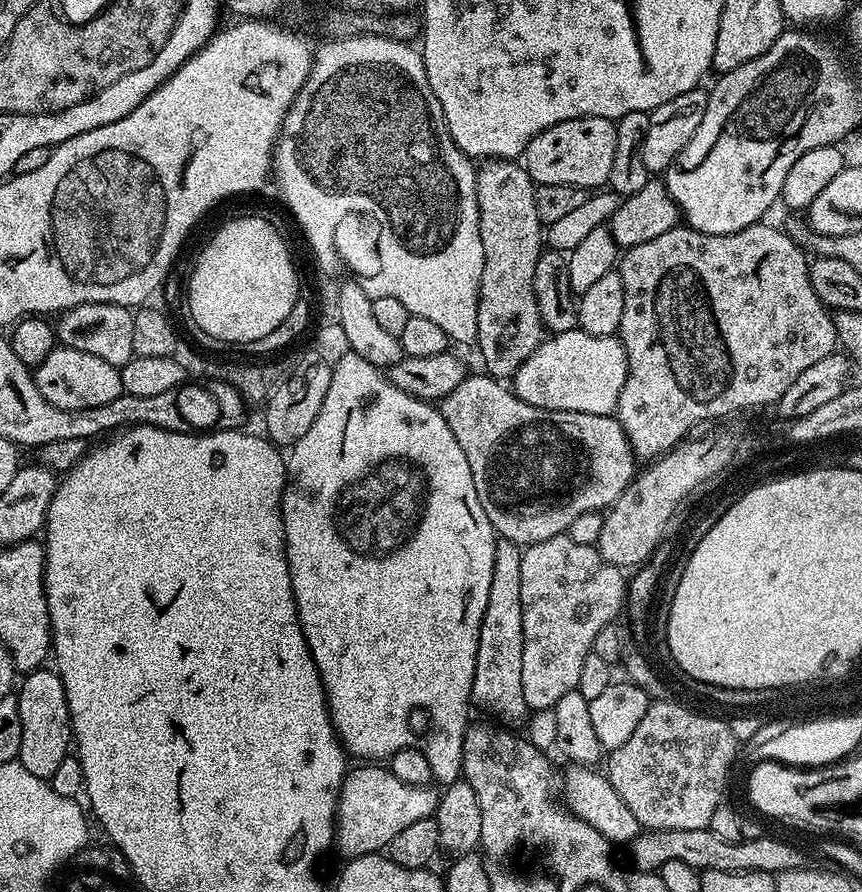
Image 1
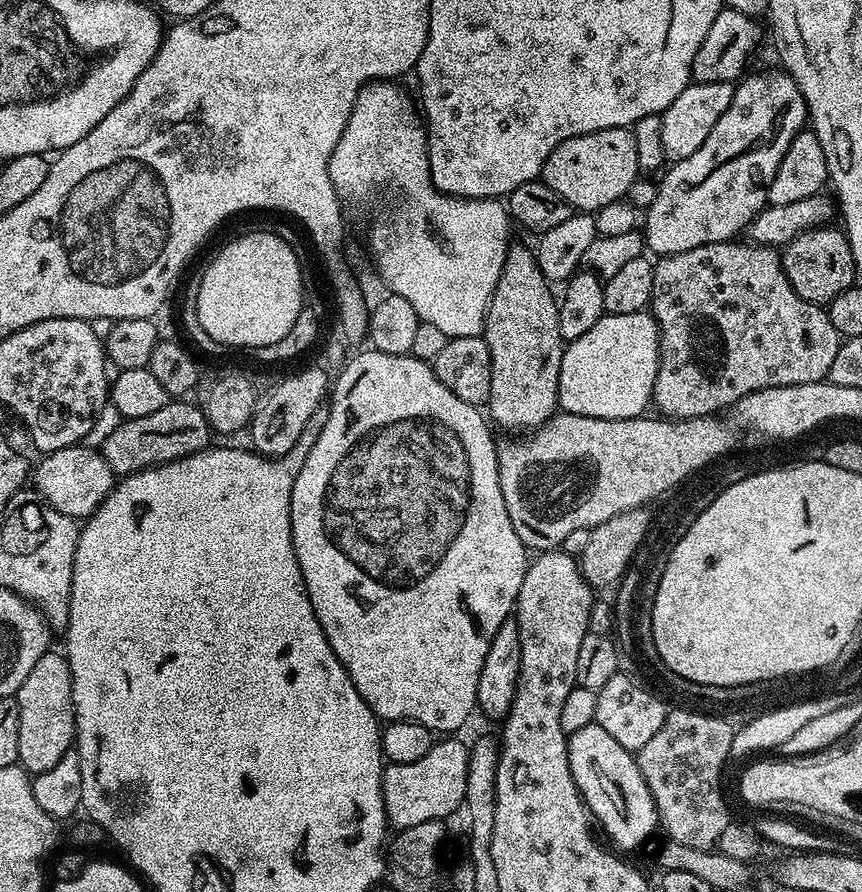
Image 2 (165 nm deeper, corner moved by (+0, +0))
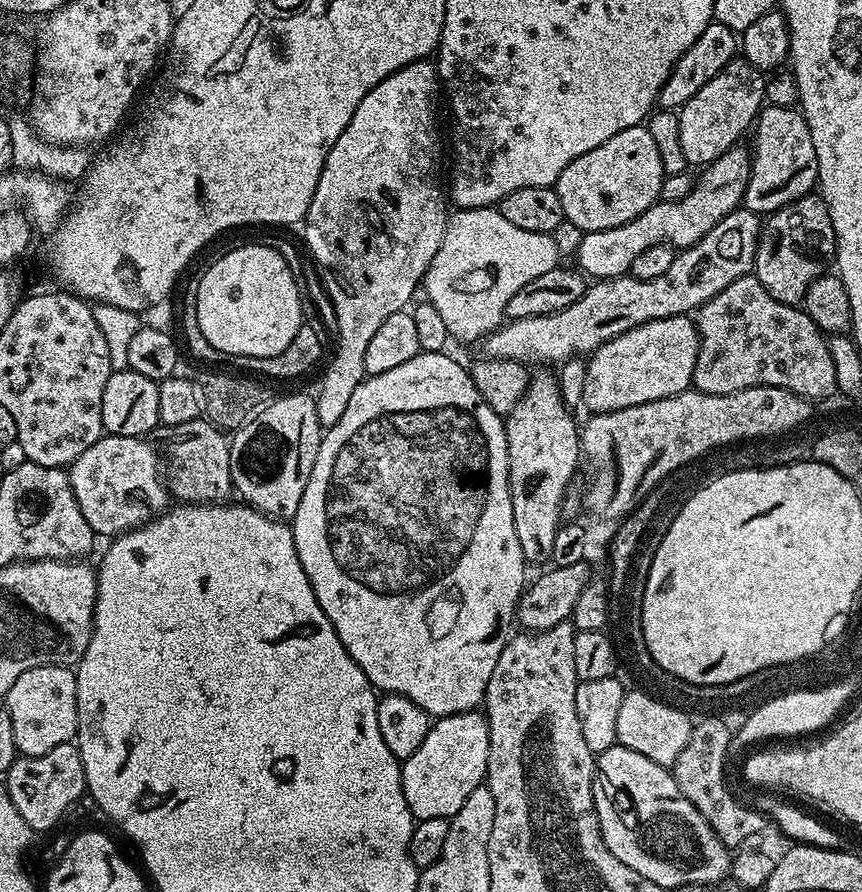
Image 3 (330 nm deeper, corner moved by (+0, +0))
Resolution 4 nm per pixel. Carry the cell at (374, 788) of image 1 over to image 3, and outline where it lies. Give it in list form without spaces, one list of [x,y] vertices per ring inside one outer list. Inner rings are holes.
[[[479,711],[459,712],[453,716],[439,717],[429,727],[426,738],[410,758],[403,761],[402,794],[406,794],[406,806],[410,806],[413,817],[417,821],[426,818],[450,818],[462,810],[466,798],[474,794],[474,790],[485,783],[488,774],[488,755],[490,754],[490,730],[488,718]]]

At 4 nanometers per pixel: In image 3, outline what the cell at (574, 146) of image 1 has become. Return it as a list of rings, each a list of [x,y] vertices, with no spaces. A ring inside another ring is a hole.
[[[637,126],[618,130],[618,134],[614,134],[614,138],[606,138],[602,146],[594,146],[594,150],[582,154],[582,158],[574,158],[574,162],[570,162],[566,170],[562,170],[554,187],[558,199],[562,202],[564,219],[586,233],[617,228],[638,218],[638,214],[642,214],[650,205],[660,200],[664,178],[662,157],[658,154],[658,146],[654,143],[654,138],[650,138],[647,127]]]

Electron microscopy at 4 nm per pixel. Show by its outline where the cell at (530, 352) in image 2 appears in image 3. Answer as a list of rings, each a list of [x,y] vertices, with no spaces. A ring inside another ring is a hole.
[[[540,370],[540,372],[531,377],[528,382],[528,388],[524,392],[524,396],[518,402],[518,406],[514,410],[510,410],[506,419],[504,420],[504,429],[506,430],[506,450],[508,451],[508,485],[510,486],[510,502],[514,510],[514,534],[518,534],[518,546],[522,546],[522,554],[525,561],[529,565],[540,564],[551,561],[552,551],[554,550],[554,538],[557,530],[562,525],[562,518],[560,518],[560,507],[564,504],[564,495],[568,492],[568,483],[572,480],[572,475],[576,472],[576,467],[579,469],[582,464],[582,453],[580,450],[580,428],[578,427],[578,420],[572,417],[573,409],[568,407],[563,402],[563,396],[560,393],[560,388],[557,384],[557,377],[551,371]]]

